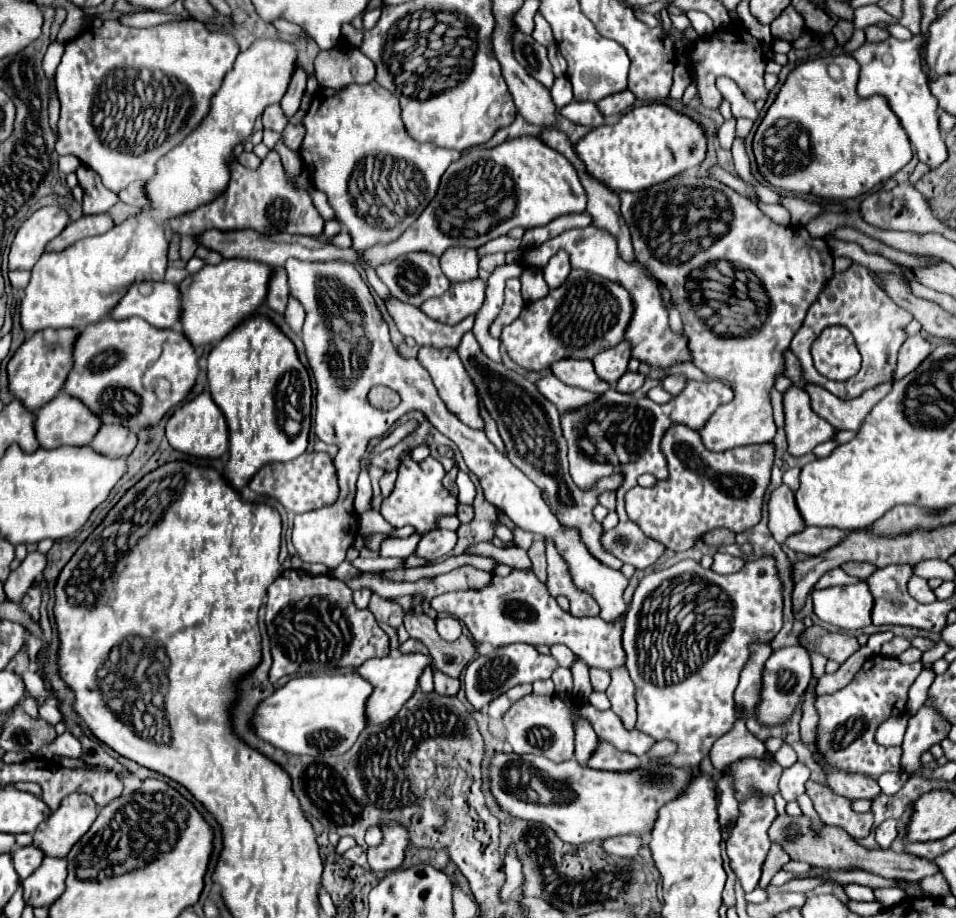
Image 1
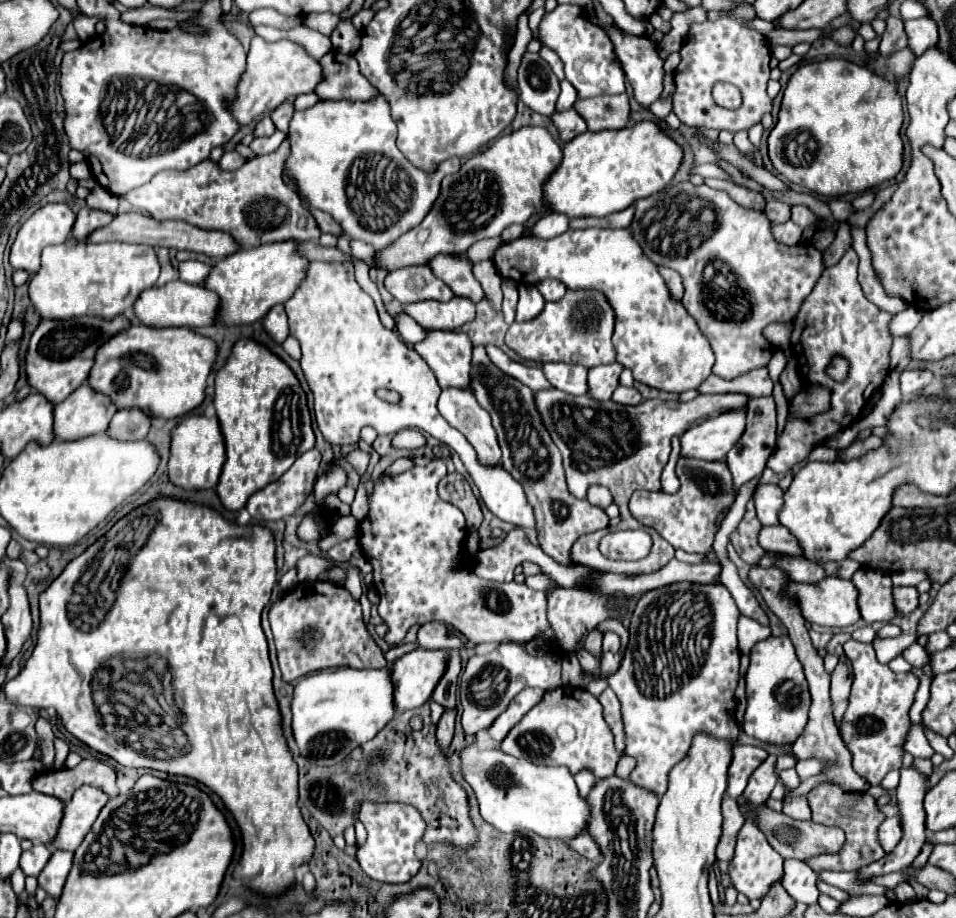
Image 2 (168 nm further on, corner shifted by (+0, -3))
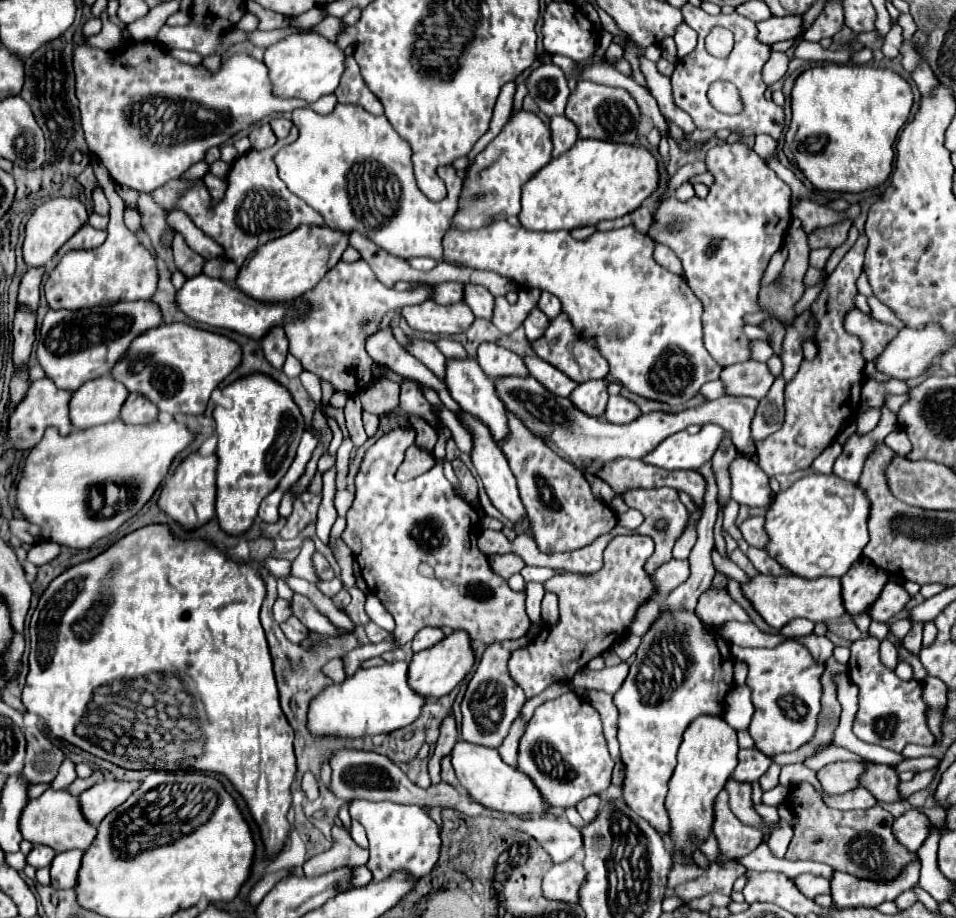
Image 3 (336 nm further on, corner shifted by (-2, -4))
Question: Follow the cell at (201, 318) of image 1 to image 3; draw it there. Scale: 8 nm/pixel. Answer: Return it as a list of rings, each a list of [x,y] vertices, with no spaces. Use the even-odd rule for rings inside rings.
[[[299,226],[293,232],[259,246],[249,260],[241,266],[237,286],[241,292],[261,302],[293,300],[315,284],[341,260],[343,250],[349,246],[349,232],[329,226]]]

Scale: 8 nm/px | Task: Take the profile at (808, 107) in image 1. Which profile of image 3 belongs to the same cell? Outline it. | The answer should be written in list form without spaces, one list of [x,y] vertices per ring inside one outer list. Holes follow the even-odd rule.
[[[827,64],[805,70],[791,92],[793,118],[785,134],[785,146],[793,150],[797,168],[809,178],[817,190],[833,192],[865,192],[883,184],[893,168],[893,144],[899,130],[909,120],[913,106],[911,84],[893,70],[871,68],[871,66],[849,66],[849,64]]]

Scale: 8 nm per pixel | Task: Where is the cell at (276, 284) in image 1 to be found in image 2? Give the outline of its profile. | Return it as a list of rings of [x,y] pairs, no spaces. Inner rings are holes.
[[[283,303],[281,305],[275,305],[263,319],[263,327],[265,331],[277,341],[277,343],[283,343],[289,335],[289,323],[285,321],[285,307]]]

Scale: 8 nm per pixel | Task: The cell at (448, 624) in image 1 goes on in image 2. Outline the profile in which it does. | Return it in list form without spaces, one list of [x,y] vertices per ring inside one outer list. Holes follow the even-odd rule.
[[[439,621],[421,625],[421,629],[417,633],[417,645],[425,647],[425,649],[445,649],[445,651],[463,647],[461,639],[457,635],[453,635],[445,623],[439,623]]]

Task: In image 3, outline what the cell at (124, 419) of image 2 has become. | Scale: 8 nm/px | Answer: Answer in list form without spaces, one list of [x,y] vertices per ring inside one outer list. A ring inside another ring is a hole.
[[[129,394],[121,408],[121,420],[127,424],[151,424],[157,418],[157,406],[143,394]]]

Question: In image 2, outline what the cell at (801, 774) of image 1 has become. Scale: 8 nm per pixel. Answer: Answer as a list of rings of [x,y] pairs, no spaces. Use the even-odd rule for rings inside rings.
[[[807,759],[807,761],[797,761],[797,767],[795,769],[799,773],[799,779],[801,781],[807,781],[809,777],[819,775],[823,767],[825,767],[823,761],[819,761],[819,759]]]

